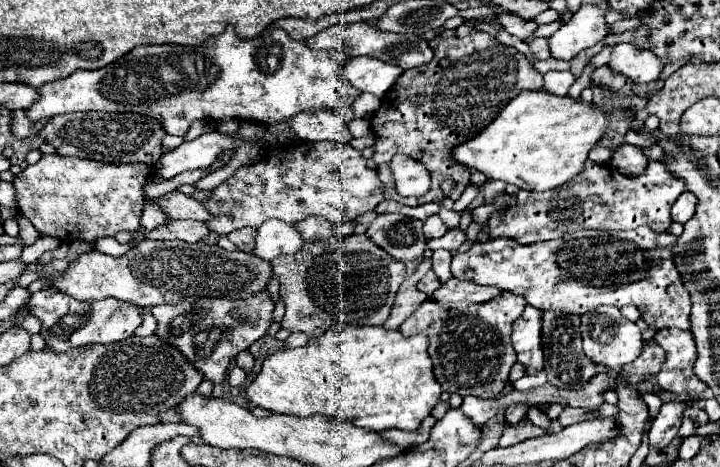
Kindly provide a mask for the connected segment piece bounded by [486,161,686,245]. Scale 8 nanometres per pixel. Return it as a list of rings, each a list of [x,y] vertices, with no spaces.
[[[588,161],[584,165],[584,171],[576,175],[576,179],[544,193],[524,191],[506,185],[506,193],[514,197],[516,203],[514,207],[508,207],[502,219],[494,215],[486,223],[488,237],[490,239],[506,237],[506,239],[516,239],[520,245],[528,245],[538,241],[562,239],[568,233],[580,229],[624,231],[624,229],[636,229],[638,225],[648,225],[652,231],[664,233],[672,223],[670,209],[685,190],[682,179],[674,179],[670,173],[662,173],[662,163],[650,161],[648,169],[642,175],[624,177],[612,167]]]

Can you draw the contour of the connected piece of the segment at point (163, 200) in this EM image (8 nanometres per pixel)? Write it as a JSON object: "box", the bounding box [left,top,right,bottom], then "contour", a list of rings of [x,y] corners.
{"box":[154,191,212,221],"contour":[[[172,191],[164,197],[154,199],[158,207],[166,213],[168,219],[194,219],[194,221],[206,221],[212,219],[212,215],[204,209],[204,205],[192,197],[186,197],[180,191]]]}

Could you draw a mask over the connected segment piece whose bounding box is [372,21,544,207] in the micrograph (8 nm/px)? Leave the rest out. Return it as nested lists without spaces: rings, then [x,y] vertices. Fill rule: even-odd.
[[[474,21],[462,23],[454,31],[442,31],[442,35],[428,45],[434,51],[432,63],[404,71],[392,91],[382,97],[382,105],[372,117],[372,133],[376,137],[374,161],[378,163],[380,179],[386,181],[386,177],[390,177],[390,159],[396,153],[408,153],[412,159],[420,161],[432,177],[430,191],[422,197],[400,197],[396,185],[386,185],[386,197],[412,207],[442,203],[444,197],[456,201],[470,183],[470,171],[456,165],[452,147],[472,139],[488,127],[520,91],[544,89],[542,75],[534,71],[532,63],[528,63],[522,53],[498,43],[496,37],[488,33],[476,31]],[[444,179],[454,181],[448,195],[442,193],[440,187]]]

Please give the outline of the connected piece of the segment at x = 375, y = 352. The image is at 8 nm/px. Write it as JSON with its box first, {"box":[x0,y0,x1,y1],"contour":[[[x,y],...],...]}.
{"box":[246,323,442,431],"contour":[[[348,323],[332,325],[324,335],[312,337],[304,347],[284,349],[270,355],[260,375],[248,387],[246,397],[252,405],[264,407],[272,413],[310,417],[310,415],[326,415],[326,417],[344,417],[358,427],[372,431],[386,429],[404,429],[414,431],[420,427],[424,417],[430,415],[432,407],[442,395],[442,387],[432,373],[432,361],[428,355],[428,337],[422,333],[404,337],[400,331],[390,331],[384,327],[360,327]]]}

